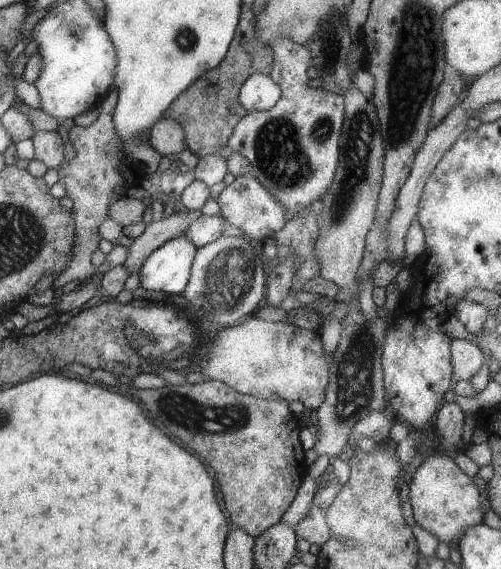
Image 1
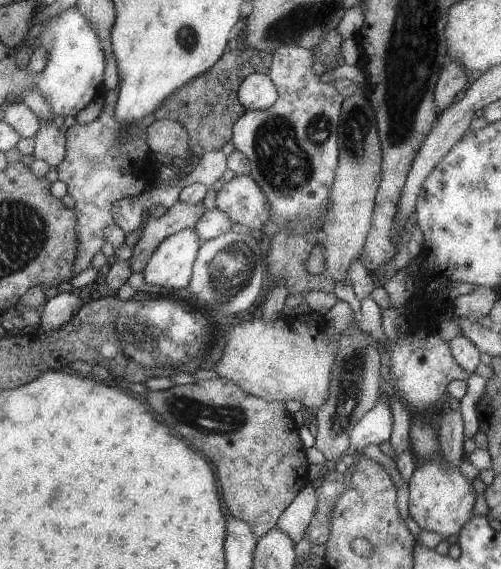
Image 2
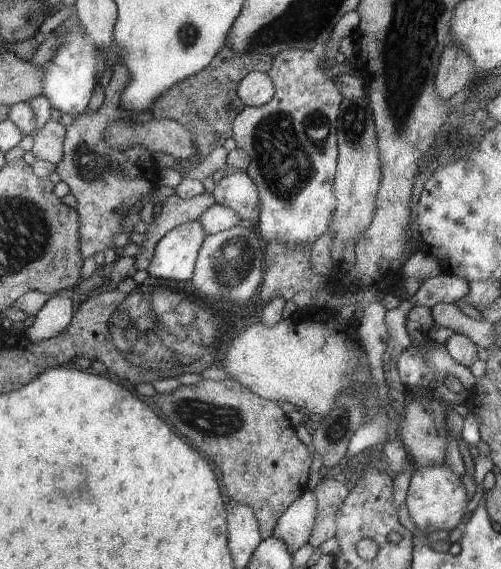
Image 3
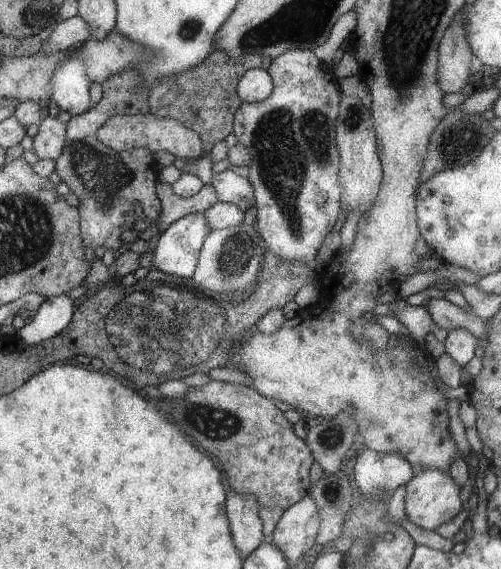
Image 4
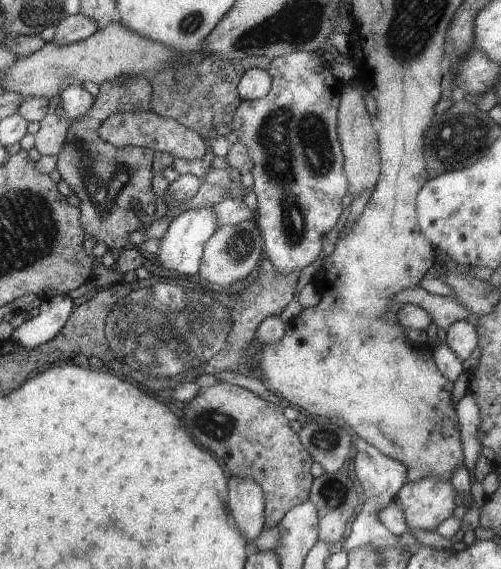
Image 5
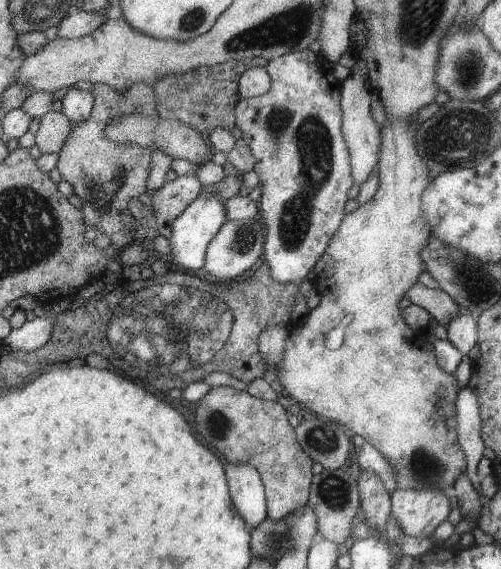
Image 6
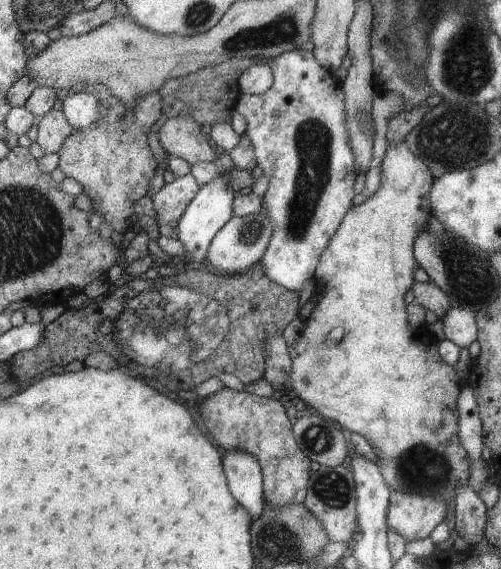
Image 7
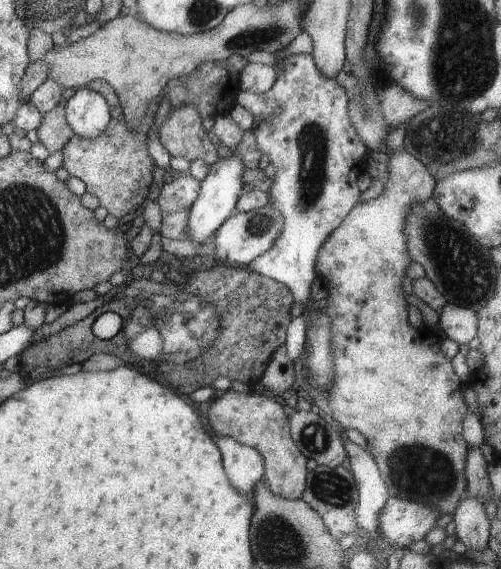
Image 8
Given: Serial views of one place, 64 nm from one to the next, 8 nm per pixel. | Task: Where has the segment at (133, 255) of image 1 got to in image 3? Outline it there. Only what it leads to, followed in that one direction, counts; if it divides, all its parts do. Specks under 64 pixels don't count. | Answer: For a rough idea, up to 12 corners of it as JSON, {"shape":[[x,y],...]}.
{"shape":[[207,190],[190,200],[171,195],[145,231],[135,255],[147,270],[164,234],[199,220],[213,204]]}

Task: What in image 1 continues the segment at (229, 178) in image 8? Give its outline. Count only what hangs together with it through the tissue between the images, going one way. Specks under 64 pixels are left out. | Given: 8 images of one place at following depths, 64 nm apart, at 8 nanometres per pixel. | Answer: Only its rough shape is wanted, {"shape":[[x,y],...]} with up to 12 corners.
{"shape":[[180,234],[139,272],[144,290],[182,294],[199,249]]}

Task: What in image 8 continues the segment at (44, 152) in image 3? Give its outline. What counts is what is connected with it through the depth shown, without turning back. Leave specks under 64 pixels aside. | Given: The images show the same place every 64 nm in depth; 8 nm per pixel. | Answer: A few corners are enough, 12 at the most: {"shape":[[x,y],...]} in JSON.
{"shape":[[67,106],[46,114],[39,128],[51,154],[66,148],[76,133]]}

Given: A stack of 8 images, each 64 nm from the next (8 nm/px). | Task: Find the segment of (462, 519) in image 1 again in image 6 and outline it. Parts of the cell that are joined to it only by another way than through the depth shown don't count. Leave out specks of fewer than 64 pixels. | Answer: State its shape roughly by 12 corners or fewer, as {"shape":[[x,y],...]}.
{"shape":[[397,488],[391,514],[409,537],[433,536],[450,512],[442,488]]}

